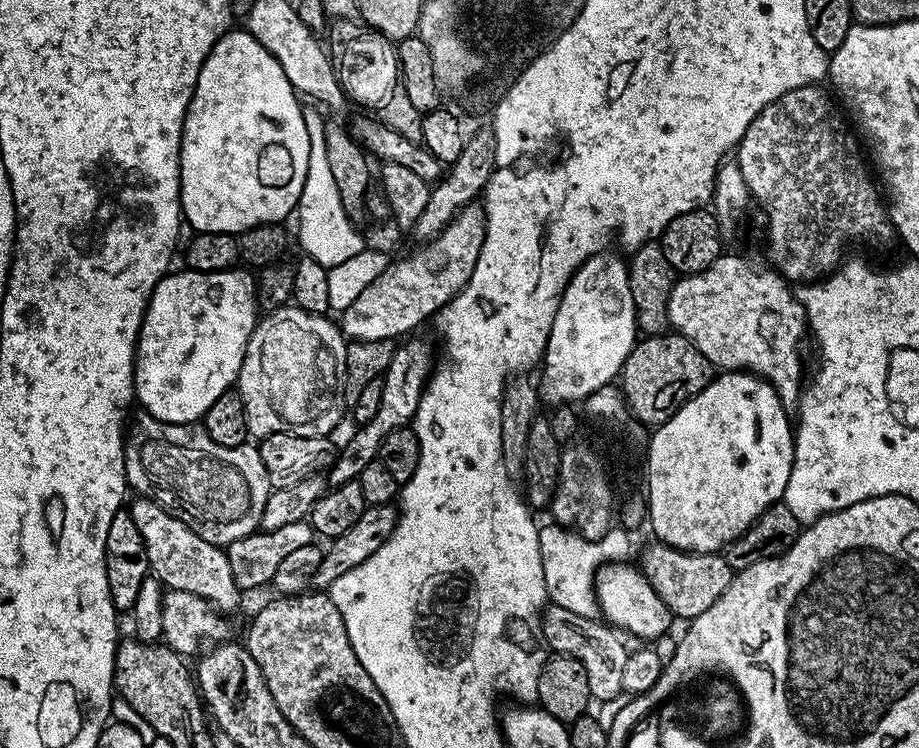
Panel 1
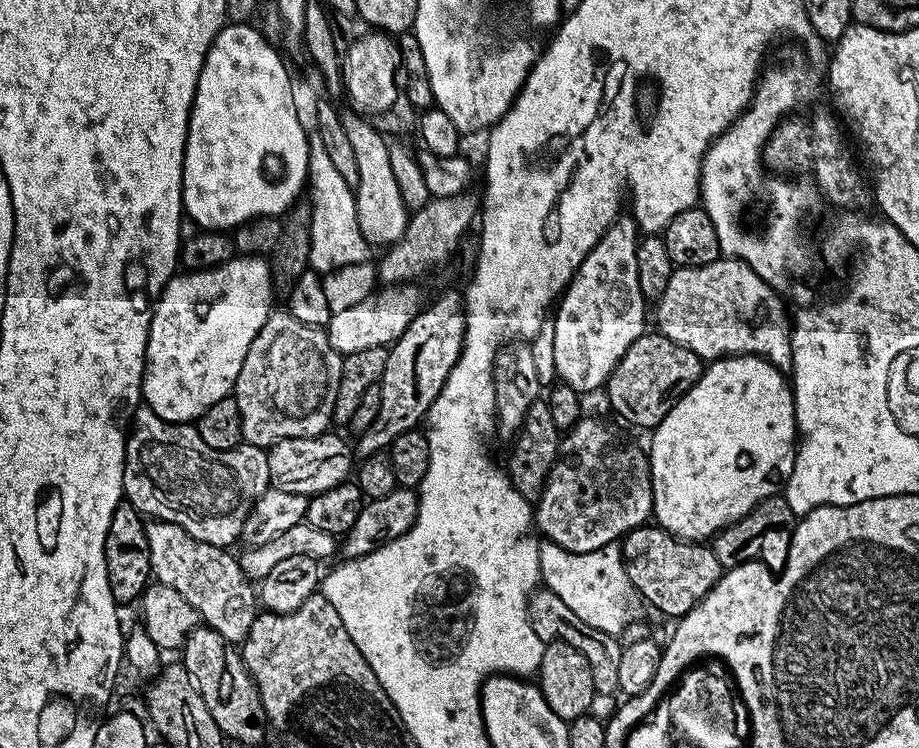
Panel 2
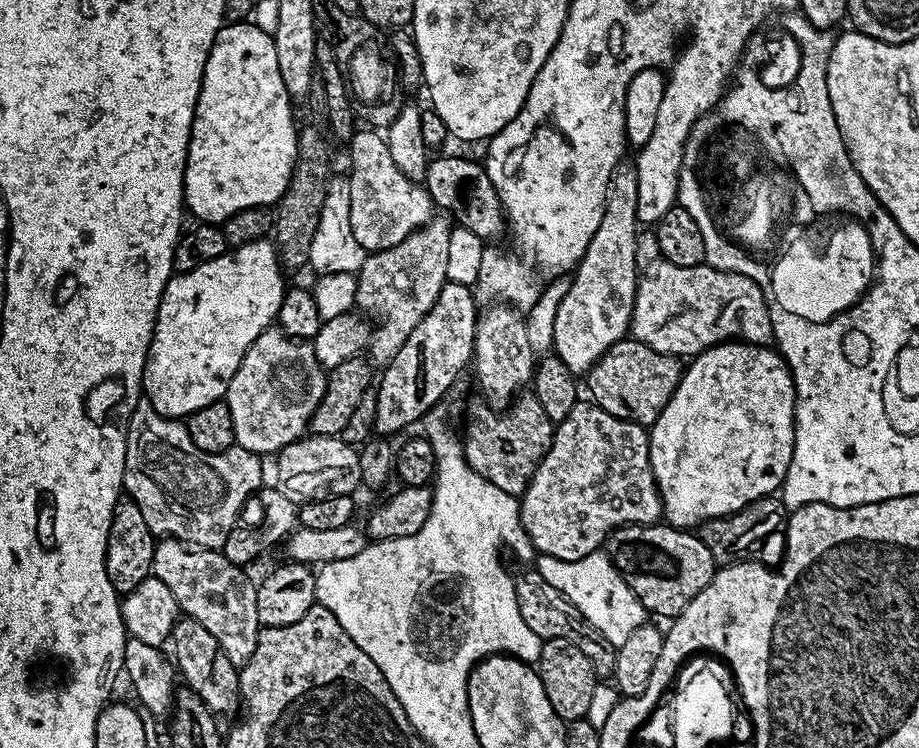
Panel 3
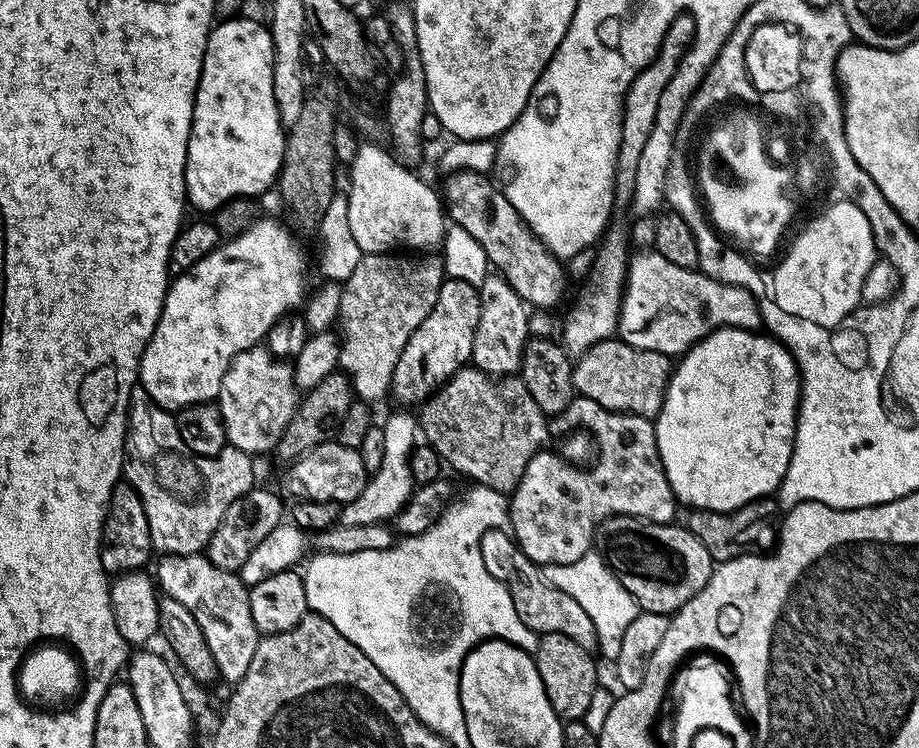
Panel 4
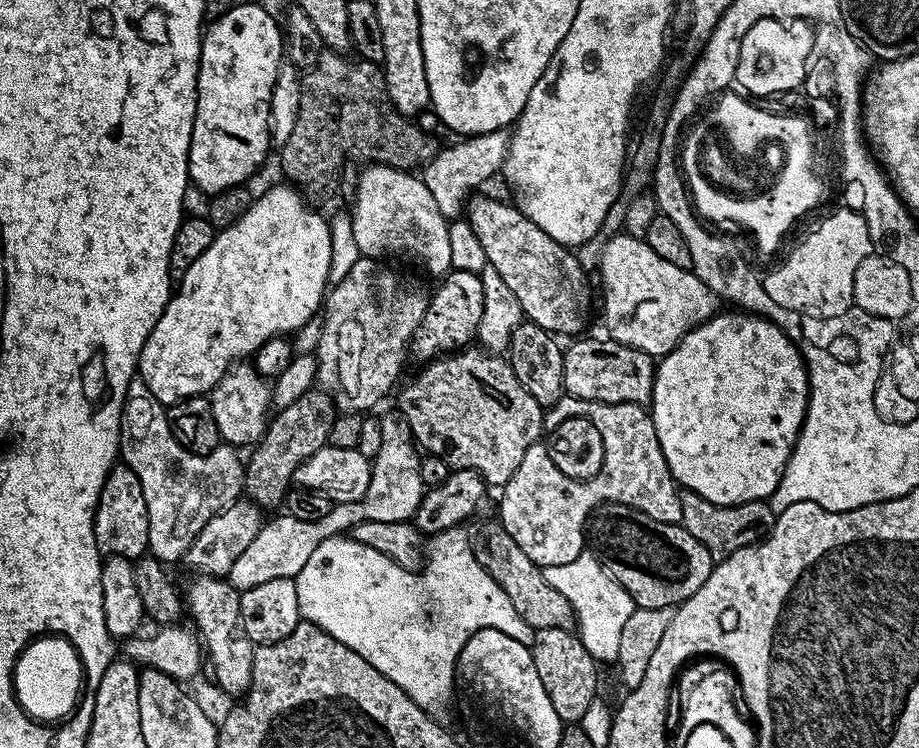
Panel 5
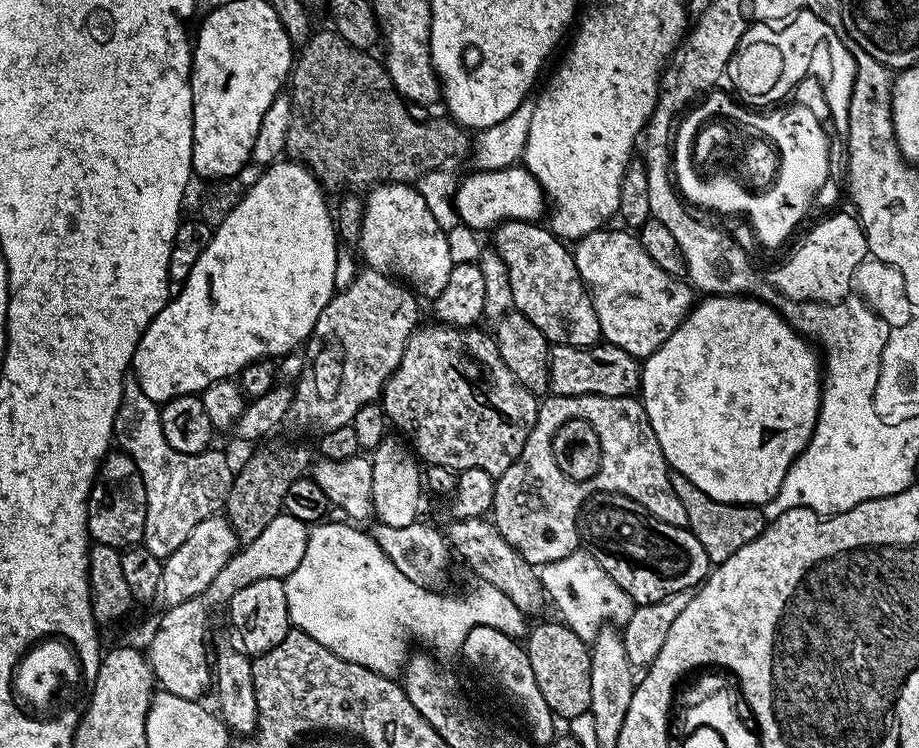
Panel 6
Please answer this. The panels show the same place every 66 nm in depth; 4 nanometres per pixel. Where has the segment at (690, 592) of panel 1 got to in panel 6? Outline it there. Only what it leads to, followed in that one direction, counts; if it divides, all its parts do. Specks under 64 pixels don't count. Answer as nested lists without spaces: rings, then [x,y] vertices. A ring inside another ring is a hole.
[[[595,492],[580,508],[580,543],[630,594],[633,605],[662,602],[670,594],[687,592],[704,583],[710,565],[702,542],[687,528],[670,526],[658,518],[641,514],[638,502],[617,492]]]

